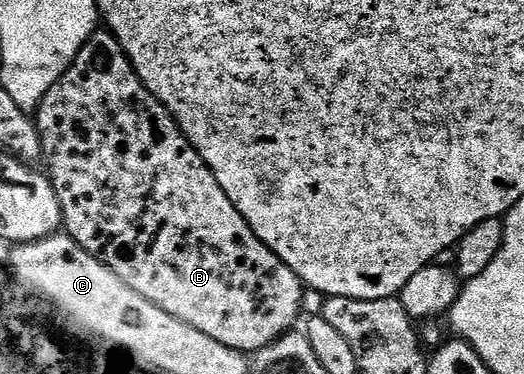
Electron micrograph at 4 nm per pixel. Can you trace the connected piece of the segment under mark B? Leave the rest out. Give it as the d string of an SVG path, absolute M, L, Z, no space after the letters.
M97 31L90 35L87 43L78 51L72 66L42 99L40 108L35 110L34 120L44 152L42 161L43 164L48 164L46 173L58 195L63 232L73 237L86 252L94 255L106 267L110 267L110 271L114 271L114 275L118 275L118 279L122 279L126 287L138 291L142 299L150 299L154 307L162 307L166 315L174 315L174 319L190 323L190 327L202 331L202 335L210 335L210 339L218 339L218 343L245 355L256 354L295 326L292 324L300 317L300 304L304 301L304 293L306 294L299 275L282 259L278 259L278 255L270 251L270 247L266 247L262 239L258 239L258 235L246 223L234 203L230 203L226 191L222 191L218 179L212 174L212 168L188 142L178 122L171 117L166 106L140 82L140 77L132 70L130 59L113 33Z

